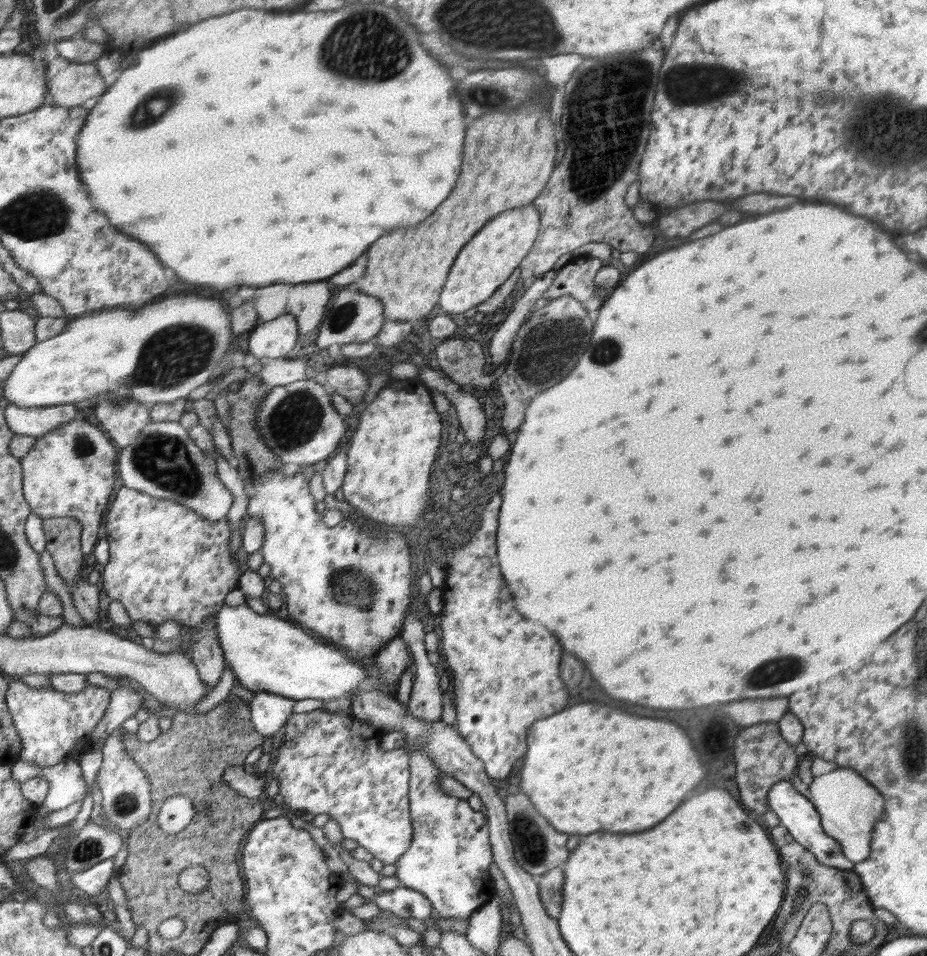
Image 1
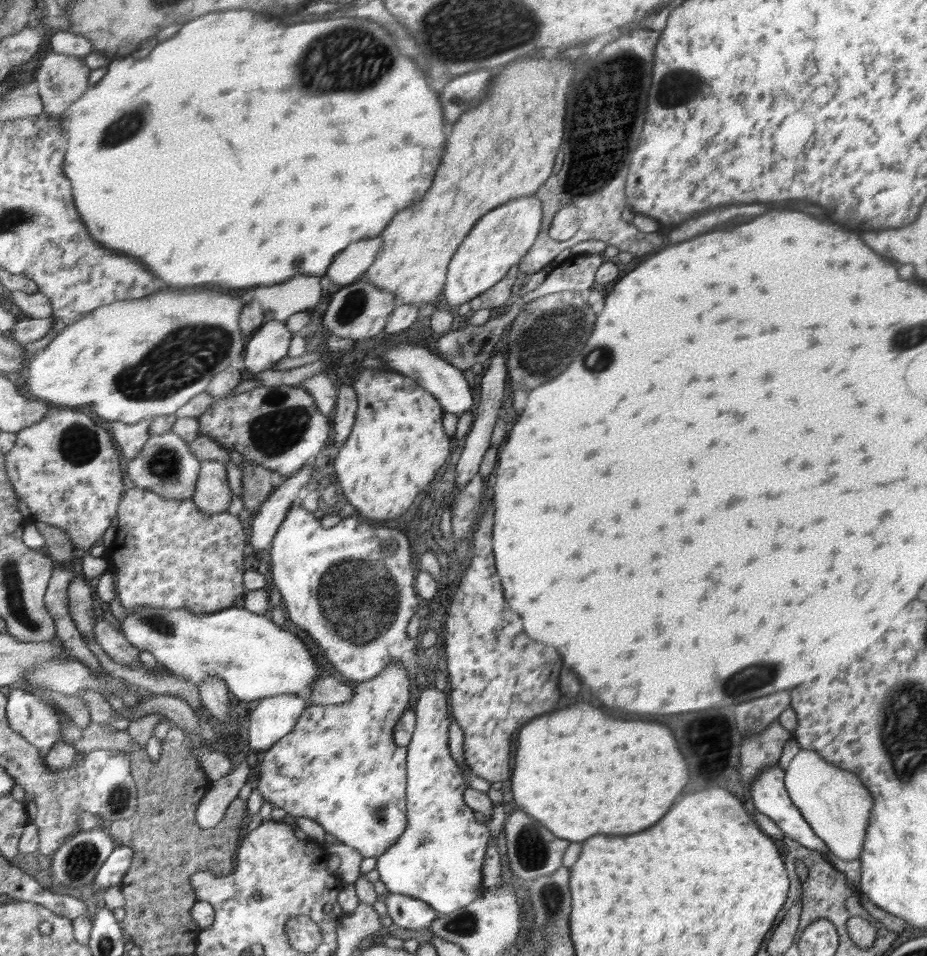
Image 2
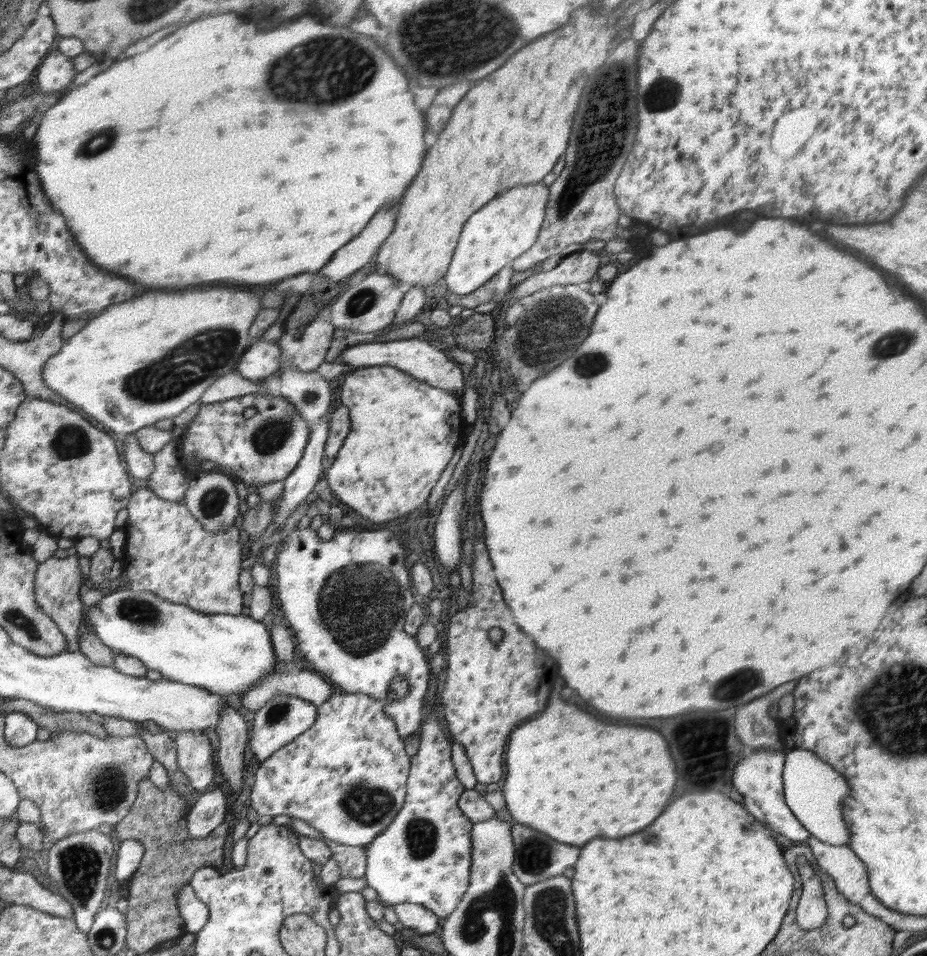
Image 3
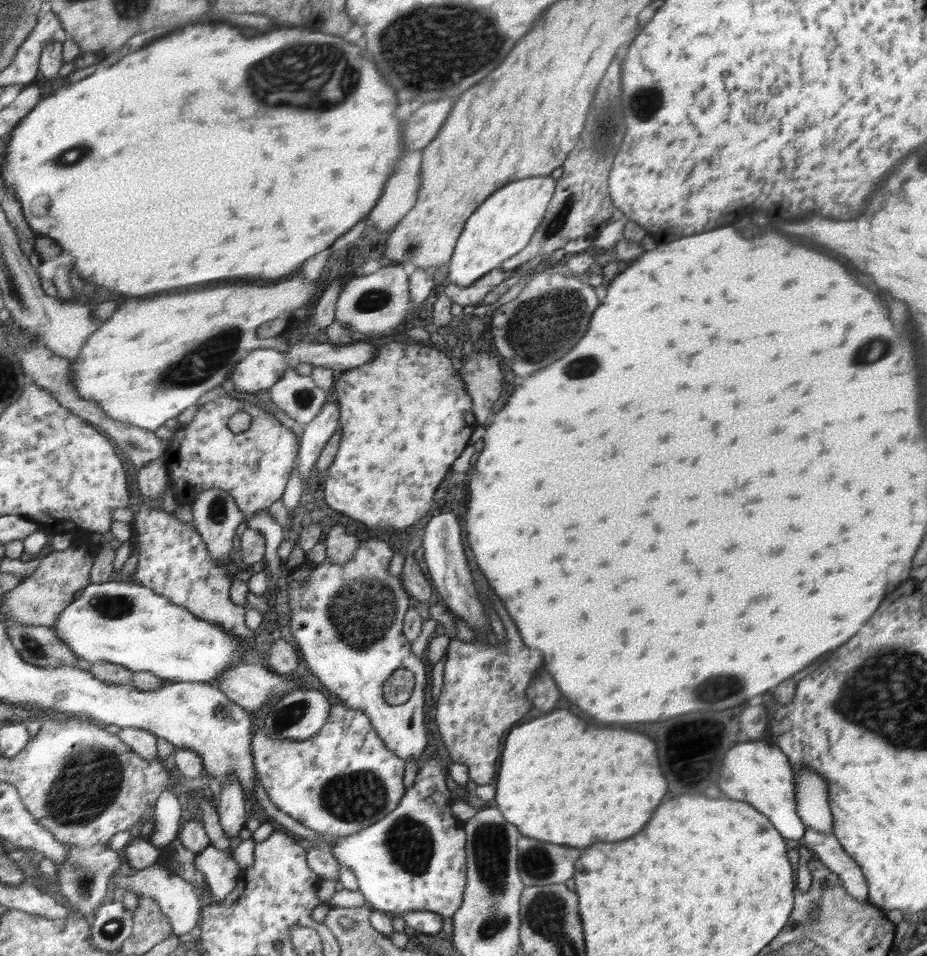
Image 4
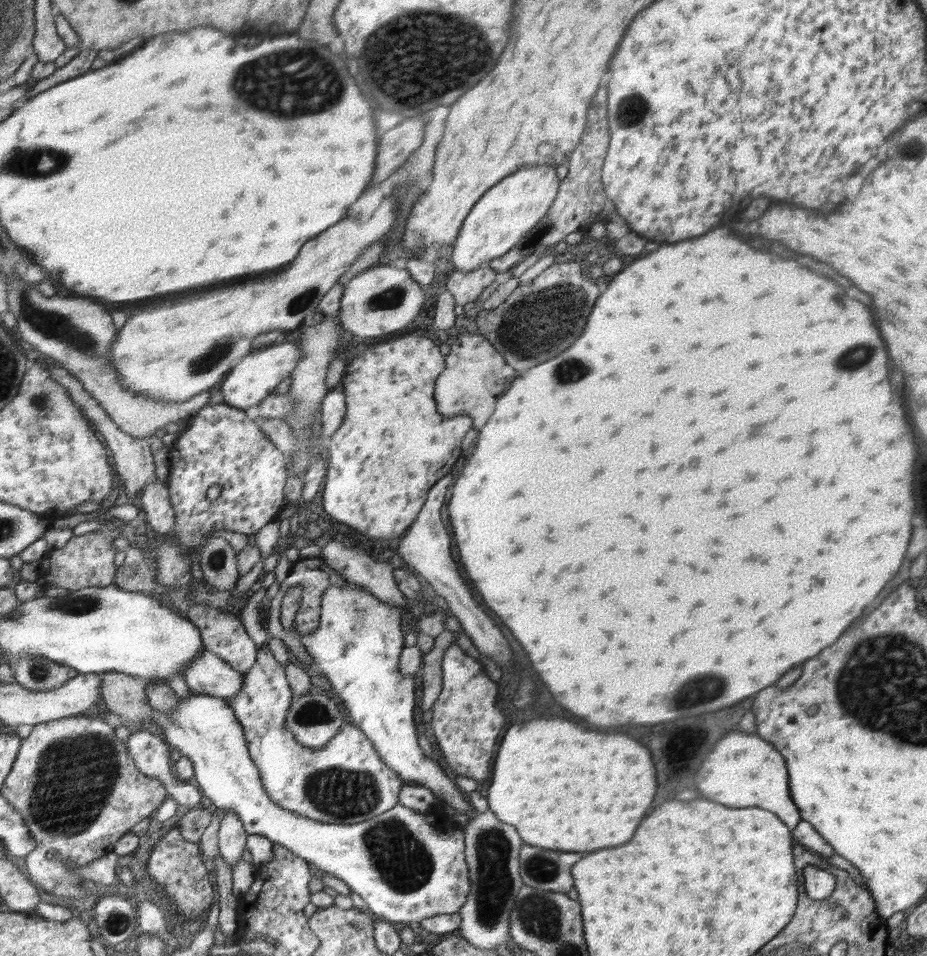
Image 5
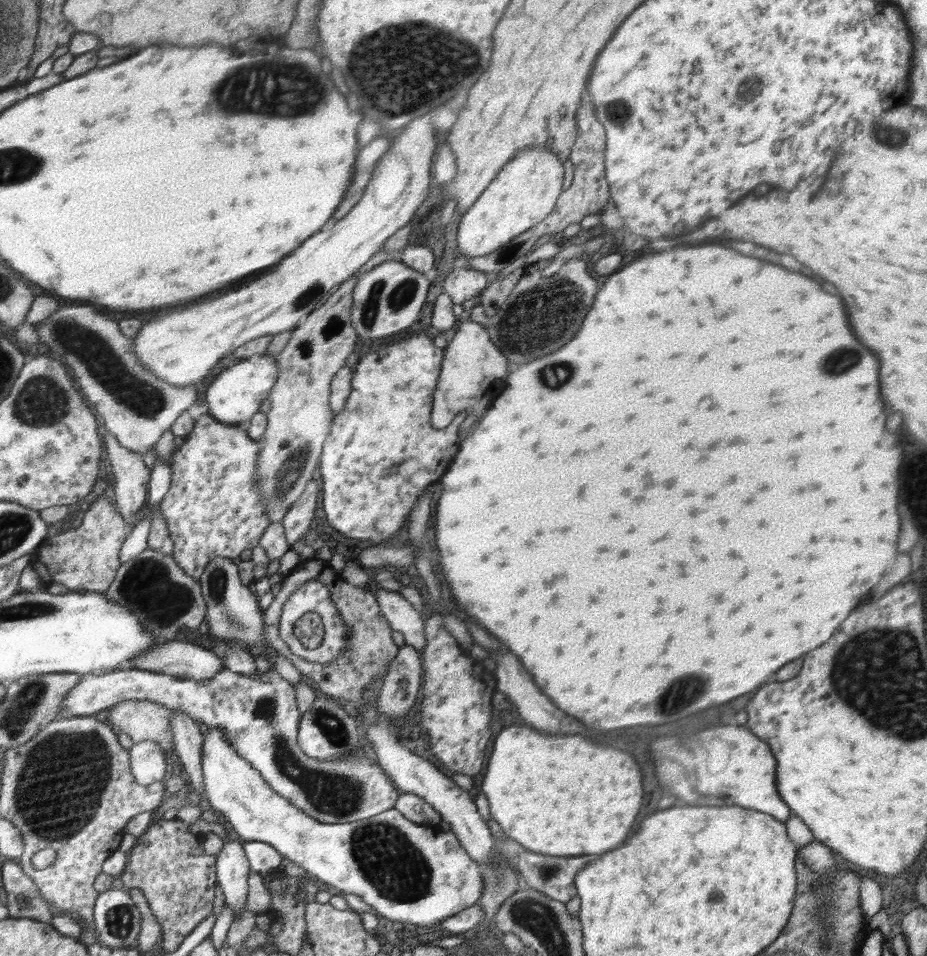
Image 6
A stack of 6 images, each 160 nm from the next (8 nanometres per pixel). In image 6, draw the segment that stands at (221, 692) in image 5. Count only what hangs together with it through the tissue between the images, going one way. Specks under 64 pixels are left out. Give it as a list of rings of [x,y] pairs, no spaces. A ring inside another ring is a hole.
[[[168,641],[154,645],[148,654],[134,658],[132,669],[169,674],[180,680],[206,682],[222,670],[222,660],[202,646]]]

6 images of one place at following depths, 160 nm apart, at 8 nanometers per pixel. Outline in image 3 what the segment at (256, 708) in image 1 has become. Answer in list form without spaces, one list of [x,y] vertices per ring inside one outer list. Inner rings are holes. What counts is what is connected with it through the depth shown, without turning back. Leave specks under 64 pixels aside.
[[[290,695],[274,697],[260,710],[256,710],[249,740],[250,750],[256,755],[258,762],[261,764],[278,749],[290,747],[296,737],[306,735],[318,717],[316,710],[314,703]]]

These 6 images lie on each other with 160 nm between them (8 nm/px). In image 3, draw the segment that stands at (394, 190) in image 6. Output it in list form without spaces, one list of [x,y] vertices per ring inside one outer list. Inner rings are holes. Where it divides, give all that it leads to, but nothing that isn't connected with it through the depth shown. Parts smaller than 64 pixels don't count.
[[[228,288],[194,290],[194,292],[168,292],[168,294],[166,292],[160,292],[160,294],[150,292],[150,294],[144,294],[140,298],[128,300],[126,304],[116,304],[110,310],[104,310],[104,314],[98,314],[95,318],[90,319],[90,322],[84,328],[65,340],[63,349],[57,352],[45,365],[43,379],[50,389],[63,396],[72,406],[82,408],[89,417],[93,416],[98,422],[102,422],[114,432],[124,435],[135,433],[146,426],[156,424],[158,420],[178,417],[184,410],[200,401],[204,391],[211,384],[214,384],[217,378],[234,370],[236,362],[240,360],[240,356],[244,352],[247,352],[252,343],[252,337],[248,335],[248,329],[260,310],[262,310],[260,294],[256,294],[256,292],[232,292],[230,294]],[[284,364],[279,377],[279,396],[291,402],[306,422],[316,421],[329,414],[332,390],[328,381],[316,371],[302,372]]]

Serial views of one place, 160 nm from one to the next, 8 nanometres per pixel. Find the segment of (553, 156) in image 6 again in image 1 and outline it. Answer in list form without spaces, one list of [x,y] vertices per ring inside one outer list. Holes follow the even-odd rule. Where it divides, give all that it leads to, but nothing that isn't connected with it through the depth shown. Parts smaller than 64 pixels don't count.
[[[532,203],[524,206],[517,206],[515,209],[508,209],[500,213],[500,218],[488,221],[488,226],[484,225],[484,230],[468,241],[468,250],[456,257],[456,266],[452,267],[452,278],[448,278],[447,285],[444,286],[444,298],[440,298],[440,312],[448,315],[460,314],[489,300],[490,296],[498,290],[498,287],[519,268],[521,260],[528,254],[537,238],[540,226],[540,213]]]

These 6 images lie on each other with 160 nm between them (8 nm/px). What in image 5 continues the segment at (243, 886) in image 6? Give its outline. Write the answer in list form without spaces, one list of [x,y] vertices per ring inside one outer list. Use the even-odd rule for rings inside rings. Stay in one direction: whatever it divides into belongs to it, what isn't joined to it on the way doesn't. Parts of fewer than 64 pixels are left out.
[[[224,810],[220,816],[219,854],[233,870],[236,863],[242,858],[248,834],[237,814]]]

